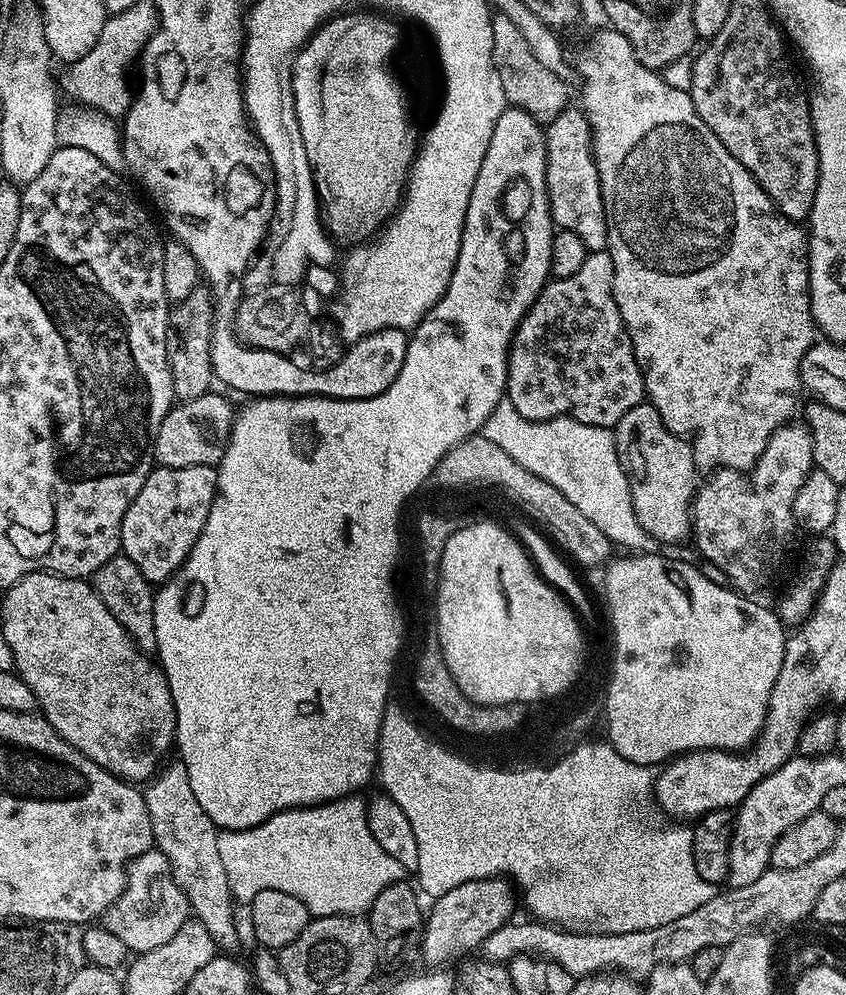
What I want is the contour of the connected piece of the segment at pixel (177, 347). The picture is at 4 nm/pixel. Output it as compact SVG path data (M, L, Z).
M198 286L185 300L179 301L168 313L168 365L174 382L177 401L188 401L206 395L214 384L210 362L212 337L212 293Z

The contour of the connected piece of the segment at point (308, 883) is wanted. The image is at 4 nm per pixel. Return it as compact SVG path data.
M353 794L330 800L326 804L276 810L253 828L221 831L215 859L226 869L226 887L232 891L231 899L250 902L254 894L262 890L282 890L282 894L294 894L294 898L306 905L313 917L367 913L374 898L378 898L386 886L399 884L405 879L406 867L398 862L398 856L386 854L386 850L378 846L378 838L374 838L370 830L368 804L362 797L363 795Z

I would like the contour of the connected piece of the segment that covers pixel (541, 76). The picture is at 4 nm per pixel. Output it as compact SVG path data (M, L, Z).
M496 14L492 17L492 29L494 30L494 50L492 61L494 66L500 69L502 78L502 90L505 101L511 107L526 110L542 126L549 124L558 114L562 114L569 107L568 88L565 77L554 74L554 70L546 70L538 58L534 58L534 50L522 38L522 30L510 22L510 18Z

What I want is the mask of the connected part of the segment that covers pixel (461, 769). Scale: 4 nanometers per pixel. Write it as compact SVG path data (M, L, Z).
M384 711L380 727L380 747L378 749L378 780L384 783L383 791L410 818L410 830L414 830L416 839L416 863L414 871L420 879L418 888L425 897L435 898L454 890L454 886L462 886L471 880L489 878L507 878L514 882L517 889L524 891L524 904L533 912L537 921L563 928L566 932L589 931L609 936L610 934L626 934L657 928L663 924L674 922L686 914L690 914L698 906L702 906L714 894L714 886L698 874L698 866L694 866L694 850L692 849L692 828L684 822L668 822L666 816L654 799L654 772L649 765L635 764L622 754L612 749L611 744L580 744L573 752L568 752L560 761L550 763L548 772L480 772L480 768L468 768L468 764L460 764L460 760L452 760L452 756L444 756L440 748L432 748L420 740L420 732L412 728L412 724L404 724L404 716L400 712Z

